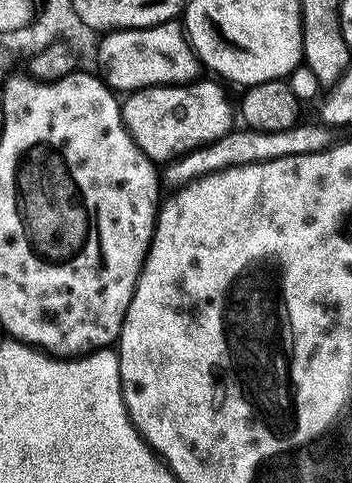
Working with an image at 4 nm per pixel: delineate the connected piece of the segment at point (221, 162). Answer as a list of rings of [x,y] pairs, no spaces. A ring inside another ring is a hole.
[[[298,123],[287,130],[277,130],[276,133],[252,130],[247,127],[232,129],[224,137],[217,139],[216,142],[198,147],[194,151],[186,152],[185,155],[171,160],[163,170],[163,182],[165,184],[167,182],[172,186],[172,189],[179,189],[197,179],[210,175],[212,172],[222,171],[224,168],[240,167],[244,164],[263,163],[265,160],[276,160],[280,157],[323,151],[326,147],[331,146],[331,132],[325,126],[316,125]]]

